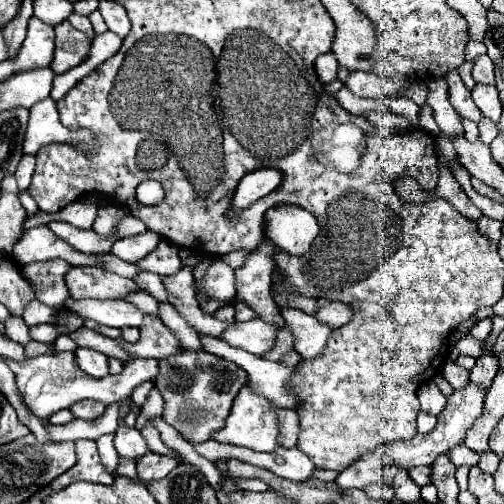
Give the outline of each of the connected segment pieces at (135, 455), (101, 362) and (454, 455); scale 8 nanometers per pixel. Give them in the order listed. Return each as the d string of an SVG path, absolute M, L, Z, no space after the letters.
M122 406L120 408L120 428L116 430L116 438L114 438L114 446L120 454L120 458L126 458L126 460L138 460L142 458L144 454L150 452L146 440L142 438L140 432L136 432L134 428L128 428L124 425L123 419L129 412L128 406Z
M78 348L74 352L74 360L78 368L82 368L88 376L92 378L102 378L108 376L108 358L92 348Z
M460 444L458 448L452 448L452 450L448 452L448 456L450 456L452 464L456 464L456 466L462 466L462 464L474 466L474 464L478 464L478 454L476 454L474 450L466 448L464 444Z

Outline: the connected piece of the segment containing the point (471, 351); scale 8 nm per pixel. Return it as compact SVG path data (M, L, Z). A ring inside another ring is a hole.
M466 336L466 338L462 338L462 340L452 348L452 352L450 352L452 358L456 358L458 354L468 354L468 356L478 358L478 356L484 354L484 342L482 342L482 340L474 340L472 336Z

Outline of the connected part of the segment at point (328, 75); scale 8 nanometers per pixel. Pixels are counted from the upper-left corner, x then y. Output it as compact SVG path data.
M328 52L328 54L318 56L318 60L316 60L314 68L316 68L316 72L318 72L320 82L322 82L322 84L330 84L330 82L334 82L334 80L336 80L338 60L336 60L336 56L334 56L332 52Z

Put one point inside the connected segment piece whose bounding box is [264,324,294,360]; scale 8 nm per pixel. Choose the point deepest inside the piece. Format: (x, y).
(285, 339)

